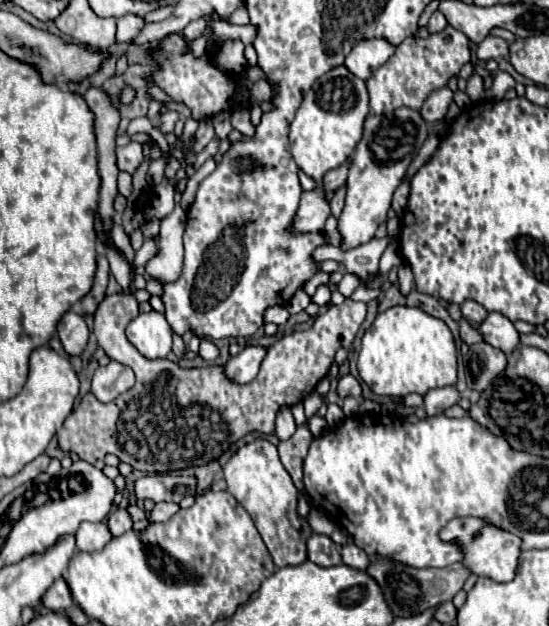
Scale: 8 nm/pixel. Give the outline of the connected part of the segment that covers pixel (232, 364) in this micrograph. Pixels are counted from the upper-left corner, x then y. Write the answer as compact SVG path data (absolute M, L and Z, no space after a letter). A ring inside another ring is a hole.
M249 345L239 355L229 357L229 361L223 365L223 369L225 369L227 377L231 377L231 381L245 385L245 383L251 383L255 379L263 357L265 357L263 347Z

